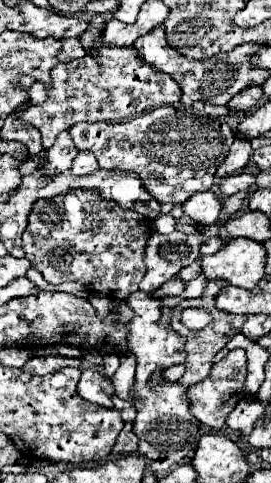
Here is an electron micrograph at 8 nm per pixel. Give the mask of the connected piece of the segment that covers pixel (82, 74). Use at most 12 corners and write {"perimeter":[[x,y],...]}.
{"perimeter":[[103,45],[57,63],[29,105],[51,147],[75,123],[119,121],[173,105],[179,83]]}

